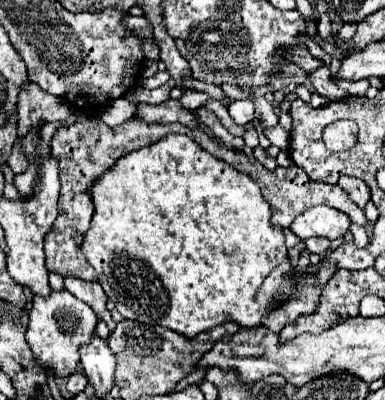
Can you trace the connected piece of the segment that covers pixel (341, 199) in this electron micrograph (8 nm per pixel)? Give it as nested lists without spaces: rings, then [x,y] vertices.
[[[182,127],[184,133],[188,137],[194,137],[196,143],[206,149],[210,155],[230,163],[234,169],[242,171],[242,173],[248,173],[252,177],[252,181],[258,183],[258,187],[262,189],[262,197],[270,203],[270,209],[272,209],[272,221],[274,225],[280,225],[280,227],[290,227],[292,219],[296,219],[304,209],[310,209],[314,205],[328,205],[328,207],[334,207],[334,209],[340,209],[344,211],[346,215],[350,215],[350,219],[356,223],[356,225],[366,225],[368,223],[368,217],[364,215],[364,211],[348,197],[348,193],[344,193],[338,185],[328,185],[328,183],[318,183],[318,181],[312,181],[308,179],[308,175],[296,167],[296,165],[290,165],[290,167],[276,167],[274,171],[266,169],[262,163],[258,163],[254,157],[246,157],[242,151],[234,151],[234,149],[226,149],[224,143],[216,141],[216,139],[210,139],[208,133],[204,129],[196,129],[192,131],[190,127]]]

